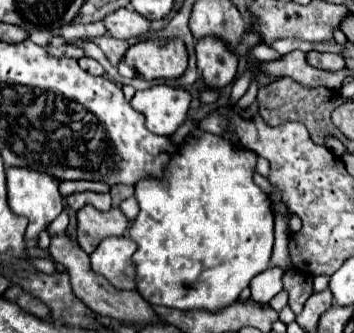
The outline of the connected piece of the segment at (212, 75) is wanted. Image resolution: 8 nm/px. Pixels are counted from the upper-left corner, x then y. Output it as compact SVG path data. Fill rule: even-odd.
M203 37L195 45L197 67L211 89L223 89L237 73L237 55L227 47L223 39Z

